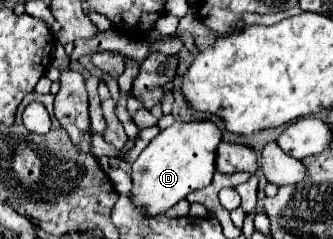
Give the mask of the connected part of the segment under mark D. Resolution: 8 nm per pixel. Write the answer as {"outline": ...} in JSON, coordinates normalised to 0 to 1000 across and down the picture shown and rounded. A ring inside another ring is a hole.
{"outline":[[[637,506],[517,515],[462,573],[420,657],[396,682],[390,841],[408,874],[432,874],[438,908],[468,908],[523,866],[565,808],[637,766],[649,715],[649,615],[661,607],[661,540]]]}

